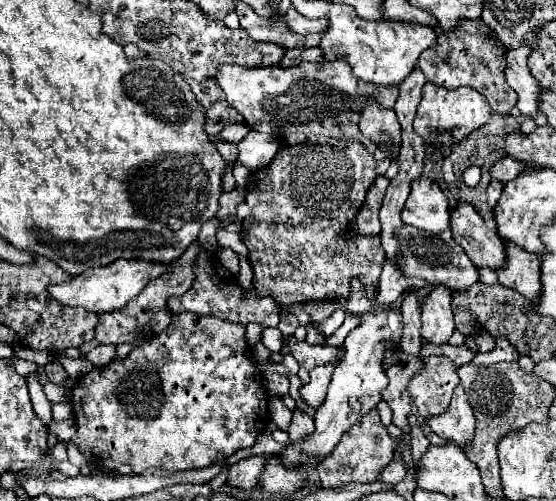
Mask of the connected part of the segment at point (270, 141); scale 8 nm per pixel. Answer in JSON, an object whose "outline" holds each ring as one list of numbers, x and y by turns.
{"outline":[[250,130,240,142,238,160,250,170,262,168,262,164,268,164,274,158,274,152,278,152,278,148,280,148,280,140,274,134,262,134]]}

